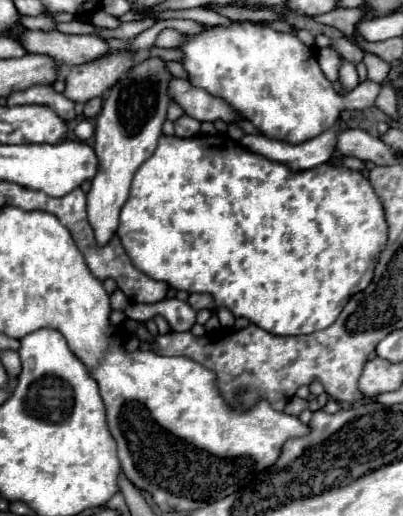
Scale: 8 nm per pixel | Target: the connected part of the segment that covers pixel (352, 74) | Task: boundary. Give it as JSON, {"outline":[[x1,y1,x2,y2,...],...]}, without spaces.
{"outline":[[344,61,342,67,340,67,340,83,342,83,348,91,352,91,352,89,358,85,356,67,354,67,352,63,348,63,348,61]]}

